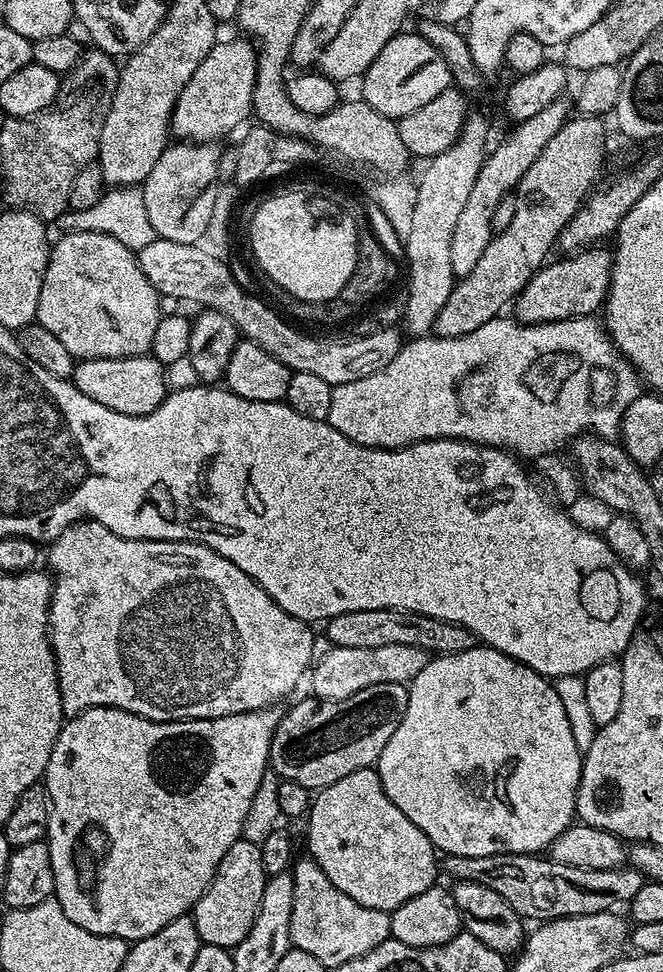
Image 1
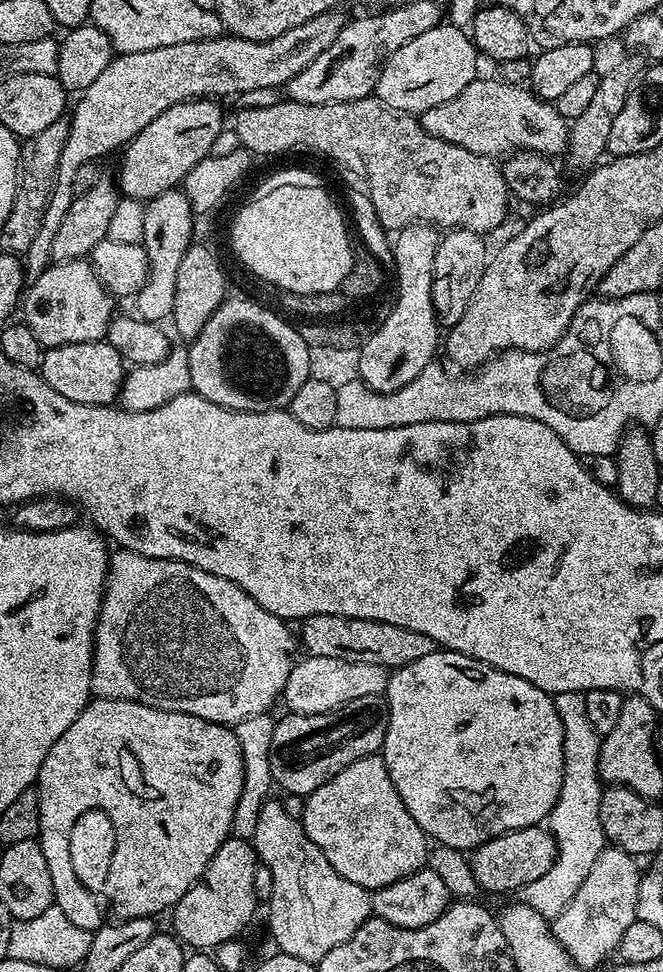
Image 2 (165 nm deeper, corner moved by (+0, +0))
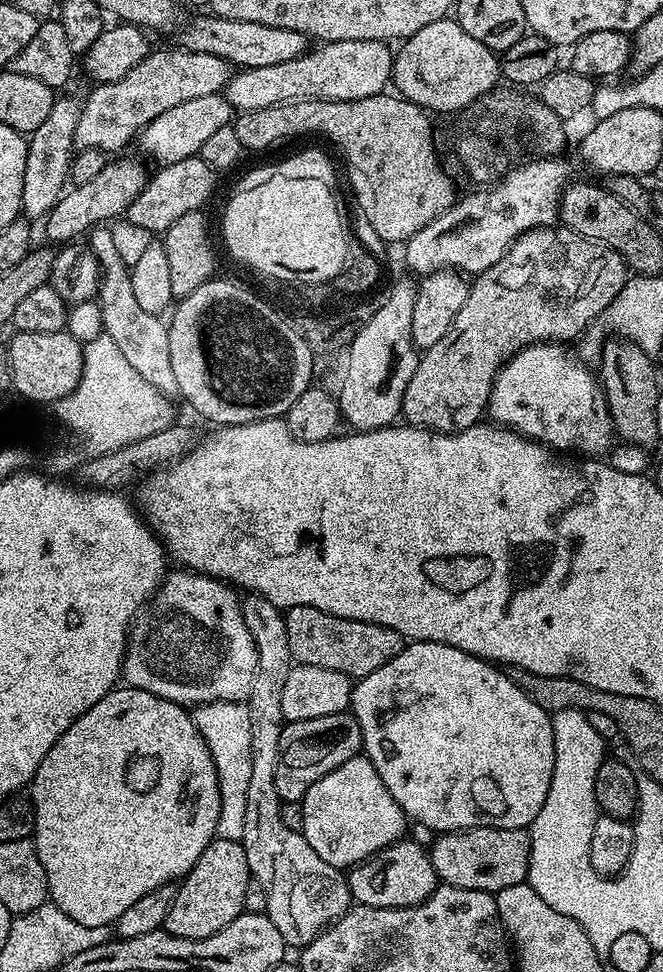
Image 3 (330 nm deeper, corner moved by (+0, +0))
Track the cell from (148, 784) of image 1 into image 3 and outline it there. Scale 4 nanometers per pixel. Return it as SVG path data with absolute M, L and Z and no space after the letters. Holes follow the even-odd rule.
M117 686L107 692L86 714L82 714L70 727L50 746L46 758L38 766L30 785L32 805L36 811L36 831L34 843L38 850L38 858L42 862L42 870L46 870L46 882L51 903L62 910L62 914L70 914L74 922L82 922L82 926L102 926L108 928L115 925L116 920L138 898L150 894L150 890L158 890L158 886L174 884L184 879L188 871L202 858L202 850L217 839L218 810L220 795L218 794L218 770L214 770L214 758L210 758L210 750L198 734L198 726L194 726L189 709L182 704L175 704L166 698L158 698L146 690L138 690L127 686Z

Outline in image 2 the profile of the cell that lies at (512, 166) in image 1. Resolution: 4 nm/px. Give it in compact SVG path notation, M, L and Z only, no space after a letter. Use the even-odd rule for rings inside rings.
M449 228L440 237L438 254L434 254L434 274L432 275L432 301L437 321L445 329L453 328L462 318L478 282L490 259L490 248L484 245L485 237L469 228Z

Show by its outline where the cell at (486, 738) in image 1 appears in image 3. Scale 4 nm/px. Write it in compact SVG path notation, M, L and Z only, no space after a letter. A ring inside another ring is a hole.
M418 640L405 643L404 649L386 666L378 666L374 674L366 674L355 681L352 689L350 711L360 723L360 733L364 739L363 755L374 762L374 770L378 770L378 778L386 782L386 790L394 794L394 802L402 806L404 815L409 821L430 826L433 832L443 834L458 832L461 828L523 828L527 829L542 810L542 802L546 802L546 794L550 790L552 771L554 770L554 730L550 713L542 710L538 702L534 702L517 686L507 671L497 665L471 656L469 652L458 650L454 646L435 644Z

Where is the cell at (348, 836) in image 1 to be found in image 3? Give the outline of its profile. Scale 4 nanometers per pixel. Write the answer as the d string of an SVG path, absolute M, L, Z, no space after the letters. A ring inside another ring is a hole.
M363 754L350 758L350 762L342 762L338 770L330 770L330 774L318 778L318 782L314 782L310 790L306 790L304 799L299 803L302 806L302 832L306 842L310 842L311 848L325 862L330 862L330 866L341 870L351 870L357 864L363 864L374 854L378 854L383 848L389 848L396 841L405 839L406 829L410 824L402 806L394 802L394 794L386 790L386 782L378 778L374 762L370 762Z

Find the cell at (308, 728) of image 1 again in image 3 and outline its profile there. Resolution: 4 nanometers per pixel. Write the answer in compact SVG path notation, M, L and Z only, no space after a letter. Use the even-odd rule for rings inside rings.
M351 711L330 714L326 718L306 718L285 723L276 771L276 785L281 801L303 800L306 790L310 790L318 778L330 774L330 770L338 770L342 762L350 762L350 758L361 755L363 747L360 723Z

